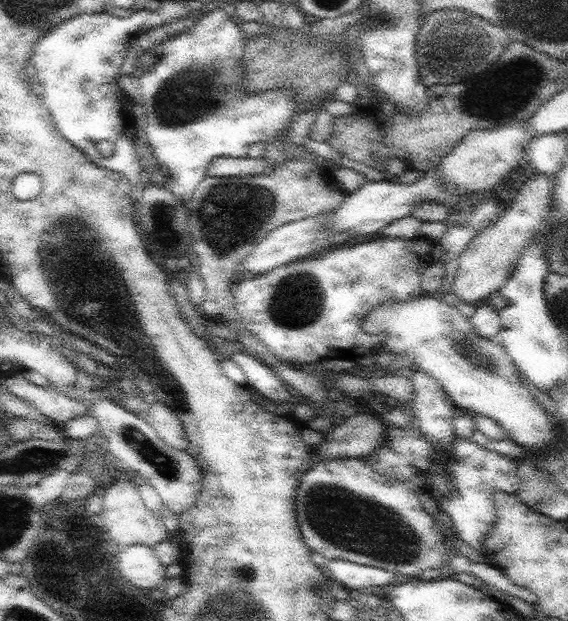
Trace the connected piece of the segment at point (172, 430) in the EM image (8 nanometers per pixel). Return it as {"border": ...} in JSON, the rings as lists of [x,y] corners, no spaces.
{"border":[[[151,401],[152,407],[148,412],[148,421],[151,426],[168,445],[176,449],[187,449],[189,439],[185,434],[182,420],[177,416],[177,413],[167,404],[163,404],[163,402]]]}

